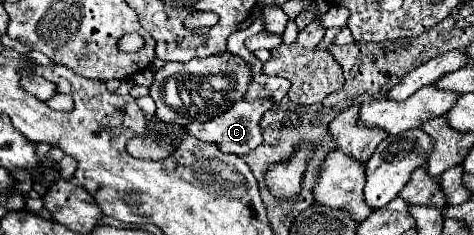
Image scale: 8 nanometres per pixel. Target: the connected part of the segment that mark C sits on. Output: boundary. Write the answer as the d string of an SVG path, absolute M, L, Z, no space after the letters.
M258 18L250 28L244 29L244 32L238 32L238 34L232 34L230 40L227 40L227 50L230 54L236 54L240 58L244 59L250 64L252 68L252 80L246 88L246 94L240 102L236 102L230 110L226 110L224 114L212 118L210 122L190 122L186 126L186 132L202 142L210 142L210 144L216 144L218 150L222 150L224 154L234 154L234 156L248 156L252 150L256 150L260 144L262 144L262 130L260 130L260 120L264 116L266 110L272 108L274 102L280 102L288 90L290 90L290 84L284 80L284 78L272 78L272 76L264 76L262 74L262 62L244 46L244 36L250 36L250 34L258 34L262 30L262 18Z

